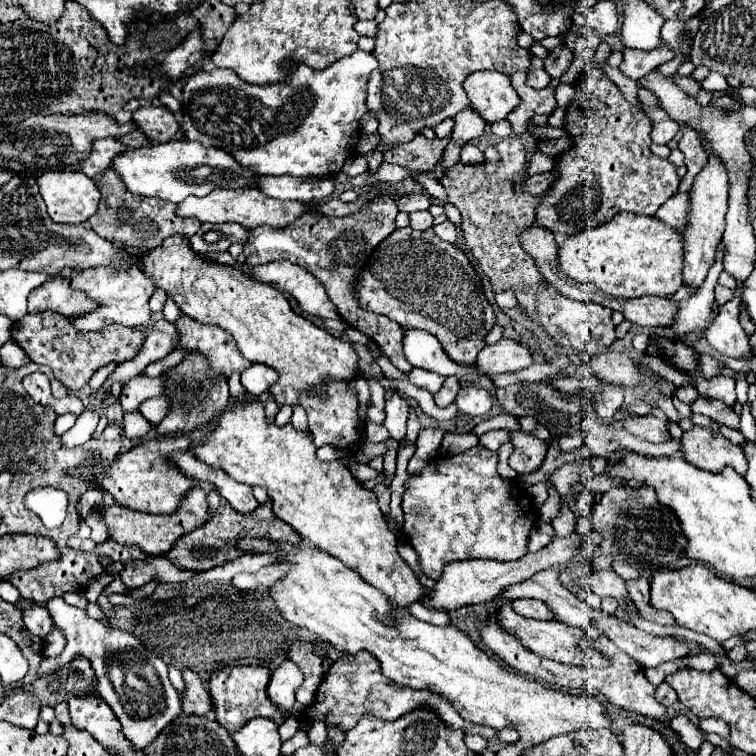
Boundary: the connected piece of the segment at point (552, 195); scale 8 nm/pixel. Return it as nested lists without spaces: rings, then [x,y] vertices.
[[[601,42],[585,76],[573,84],[577,96],[565,110],[565,130],[571,138],[571,148],[555,158],[553,172],[557,178],[537,204],[537,224],[565,236],[609,222],[617,212],[653,216],[679,186],[675,166],[669,160],[657,160],[649,150],[651,118],[627,102],[619,86],[601,70],[609,54],[611,46]]]

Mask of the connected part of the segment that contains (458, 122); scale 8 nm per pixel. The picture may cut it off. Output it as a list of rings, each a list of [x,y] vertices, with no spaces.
[[[467,108],[455,116],[455,128],[451,134],[451,142],[447,144],[445,156],[443,156],[445,170],[459,162],[459,152],[461,152],[463,144],[479,138],[483,134],[483,128],[485,128],[483,118],[479,114],[475,114],[475,110],[471,110],[471,108]]]

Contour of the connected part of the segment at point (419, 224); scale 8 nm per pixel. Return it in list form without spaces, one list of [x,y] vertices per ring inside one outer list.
[[[429,210],[411,212],[409,220],[411,220],[411,228],[415,228],[415,230],[427,230],[427,228],[433,226],[433,216],[431,216]]]

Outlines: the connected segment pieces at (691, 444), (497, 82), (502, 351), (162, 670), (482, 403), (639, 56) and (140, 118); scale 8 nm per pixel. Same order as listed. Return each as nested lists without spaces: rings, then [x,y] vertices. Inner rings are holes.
[[[693,426],[691,430],[683,432],[679,442],[683,458],[701,470],[717,472],[723,466],[733,466],[739,474],[747,472],[747,458],[741,446],[733,444],[719,432]]]
[[[477,70],[469,74],[463,88],[471,100],[471,106],[489,124],[505,120],[507,114],[521,102],[519,94],[511,86],[511,78],[497,70]]]
[[[501,338],[497,344],[485,346],[477,356],[475,370],[481,374],[501,374],[519,372],[535,362],[535,354],[529,346],[513,340]]]
[[[53,598],[47,604],[47,610],[53,622],[63,630],[67,638],[67,646],[61,656],[45,658],[39,666],[39,674],[49,676],[59,666],[65,666],[75,654],[83,654],[89,658],[95,674],[97,674],[97,690],[101,698],[115,710],[123,726],[123,734],[133,742],[135,750],[145,750],[155,738],[161,734],[169,722],[181,716],[181,700],[177,690],[171,686],[167,676],[167,666],[163,660],[153,656],[135,636],[121,630],[109,630],[103,622],[93,620],[85,614],[85,610],[69,606],[63,598]]]
[[[463,386],[455,398],[455,406],[459,414],[483,416],[489,412],[493,396],[481,386]]]
[[[663,42],[659,46],[659,50],[657,48],[655,50],[633,50],[633,48],[625,48],[625,58],[623,58],[623,64],[619,68],[631,80],[639,80],[639,78],[647,76],[651,70],[655,70],[659,64],[669,62],[673,58],[675,58],[675,50],[667,42]]]
[[[141,106],[139,110],[133,112],[133,120],[137,122],[139,130],[153,142],[169,142],[175,138],[177,130],[179,130],[179,122],[173,116],[171,110],[167,110],[165,106]]]

